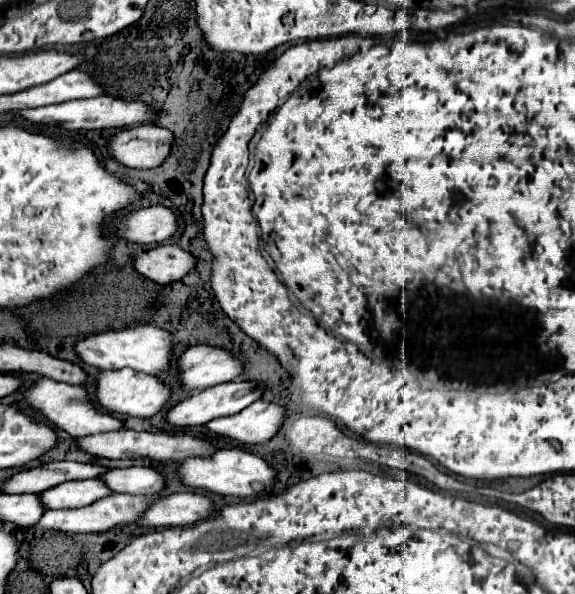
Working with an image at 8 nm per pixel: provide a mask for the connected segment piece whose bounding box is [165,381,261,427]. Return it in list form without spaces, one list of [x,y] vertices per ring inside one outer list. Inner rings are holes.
[[[229,381],[229,383],[221,383],[215,387],[209,387],[205,391],[199,391],[195,395],[189,395],[187,399],[179,401],[177,405],[173,405],[167,413],[165,413],[165,421],[169,425],[175,427],[193,427],[193,425],[205,425],[211,419],[217,417],[225,417],[225,415],[235,415],[241,409],[245,409],[247,405],[251,405],[253,401],[257,401],[261,397],[261,389],[257,389],[255,383],[251,381]]]

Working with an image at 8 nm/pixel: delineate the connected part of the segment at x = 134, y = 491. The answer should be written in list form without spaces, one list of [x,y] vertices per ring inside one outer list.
[[[129,467],[129,469],[109,469],[97,477],[105,483],[111,493],[129,495],[155,495],[163,489],[163,477],[151,467]]]

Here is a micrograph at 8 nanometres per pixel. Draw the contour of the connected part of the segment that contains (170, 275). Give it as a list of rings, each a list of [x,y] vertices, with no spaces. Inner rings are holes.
[[[167,243],[135,255],[133,267],[137,273],[155,283],[171,283],[179,281],[187,275],[187,271],[195,267],[195,257],[191,257],[177,245]]]

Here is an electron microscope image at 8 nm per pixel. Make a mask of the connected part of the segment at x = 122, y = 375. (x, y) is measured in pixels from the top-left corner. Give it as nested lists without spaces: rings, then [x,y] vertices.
[[[119,369],[119,371],[99,371],[95,379],[95,399],[101,409],[117,415],[131,415],[131,417],[151,417],[167,403],[171,389],[163,385],[157,377],[139,373],[133,369]]]

